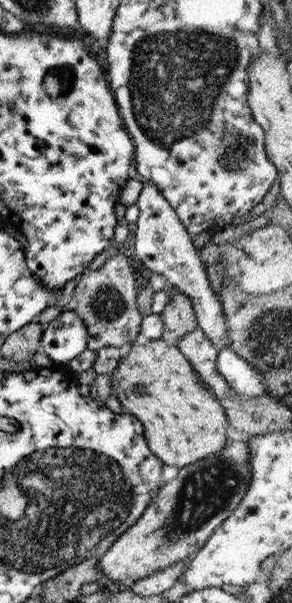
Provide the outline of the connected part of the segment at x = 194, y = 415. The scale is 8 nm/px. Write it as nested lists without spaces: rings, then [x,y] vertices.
[[[141,339],[122,353],[109,381],[122,410],[135,415],[143,425],[143,437],[151,453],[165,465],[178,468],[221,453],[230,428],[221,404],[184,358],[176,346],[161,339]]]

